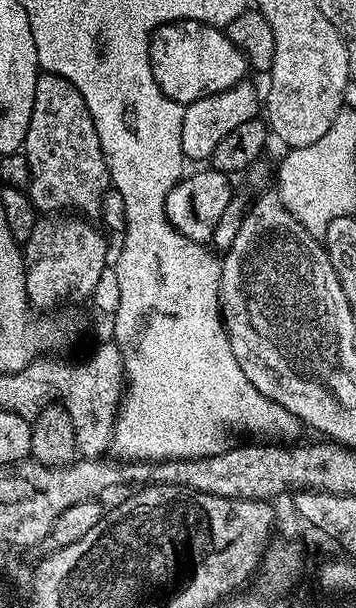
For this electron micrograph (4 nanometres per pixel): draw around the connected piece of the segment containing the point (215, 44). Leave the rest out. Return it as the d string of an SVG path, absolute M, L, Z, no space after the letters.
M170 21L167 25L155 29L150 36L150 66L160 91L168 95L168 99L179 101L183 107L191 101L200 100L201 97L231 89L248 73L245 55L226 38L225 32L217 24L205 21Z

